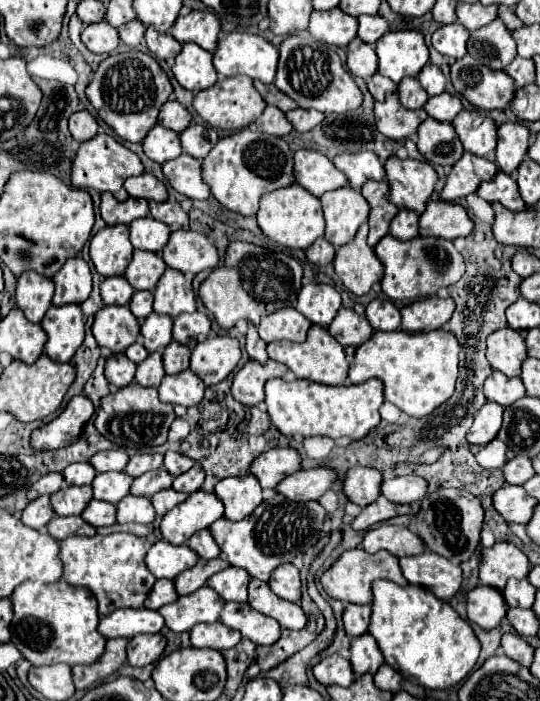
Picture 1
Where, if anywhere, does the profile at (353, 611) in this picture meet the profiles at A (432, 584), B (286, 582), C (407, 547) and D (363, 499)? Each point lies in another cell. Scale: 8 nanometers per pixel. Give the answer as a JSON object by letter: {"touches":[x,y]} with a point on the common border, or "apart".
{"A":"apart","B":"apart","C":"apart","D":"apart"}

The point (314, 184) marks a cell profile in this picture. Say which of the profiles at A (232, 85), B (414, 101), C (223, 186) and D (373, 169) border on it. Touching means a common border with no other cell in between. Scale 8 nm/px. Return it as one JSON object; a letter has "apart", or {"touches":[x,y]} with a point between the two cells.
{"A":"apart","B":"apart","C":{"touches":[293,167]},"D":{"touches":[339,171]}}

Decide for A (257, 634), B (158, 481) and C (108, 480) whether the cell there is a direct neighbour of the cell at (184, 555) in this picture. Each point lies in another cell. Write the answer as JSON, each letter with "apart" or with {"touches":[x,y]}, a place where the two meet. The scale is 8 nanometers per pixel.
{"A":"apart","B":"apart","C":"apart"}

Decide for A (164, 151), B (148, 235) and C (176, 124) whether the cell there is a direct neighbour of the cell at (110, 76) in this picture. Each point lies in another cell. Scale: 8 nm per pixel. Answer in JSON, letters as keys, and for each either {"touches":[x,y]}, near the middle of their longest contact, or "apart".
{"A":{"touches":[148,131]},"B":"apart","C":{"touches":[159,109]}}

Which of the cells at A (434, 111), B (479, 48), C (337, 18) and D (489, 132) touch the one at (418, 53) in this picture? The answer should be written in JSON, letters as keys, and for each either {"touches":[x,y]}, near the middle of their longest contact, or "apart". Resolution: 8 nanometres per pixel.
{"A":"apart","B":"apart","C":"apart","D":"apart"}

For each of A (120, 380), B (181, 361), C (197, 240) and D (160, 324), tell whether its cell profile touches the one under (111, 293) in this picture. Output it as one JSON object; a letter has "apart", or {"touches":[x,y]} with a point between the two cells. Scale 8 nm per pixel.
{"A":"apart","B":"apart","C":"apart","D":"apart"}

